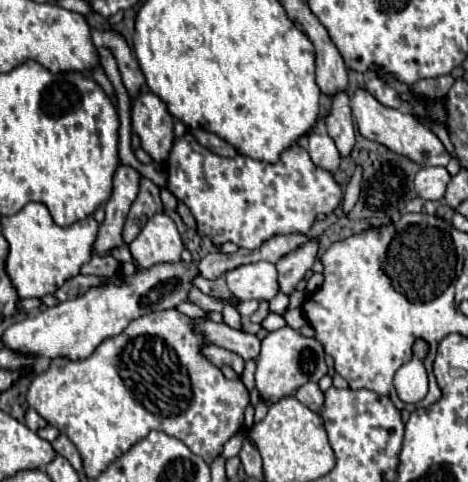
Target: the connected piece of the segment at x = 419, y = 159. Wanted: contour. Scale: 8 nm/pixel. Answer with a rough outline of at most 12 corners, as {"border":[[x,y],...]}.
{"border":[[364,89],[352,115],[366,139],[418,165],[448,165],[442,141],[416,115]]}

